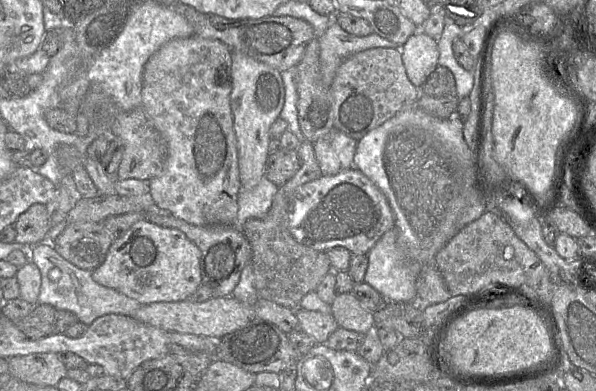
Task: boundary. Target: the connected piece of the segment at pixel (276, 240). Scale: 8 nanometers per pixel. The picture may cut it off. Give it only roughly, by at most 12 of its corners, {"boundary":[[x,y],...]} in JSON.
{"boundary":[[313,143],[267,215],[243,233],[259,298],[298,309],[334,272],[326,252],[299,243],[288,213],[300,186],[322,176]]}

